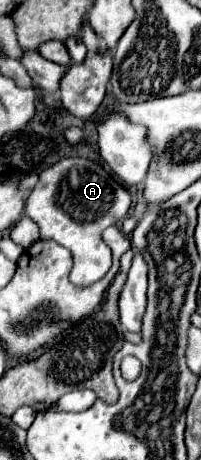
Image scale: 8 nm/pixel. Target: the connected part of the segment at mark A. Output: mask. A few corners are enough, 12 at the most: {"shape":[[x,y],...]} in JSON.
{"shape":[[89,159],[39,173],[23,213],[73,253],[71,283],[111,267],[103,229],[131,195]]}

